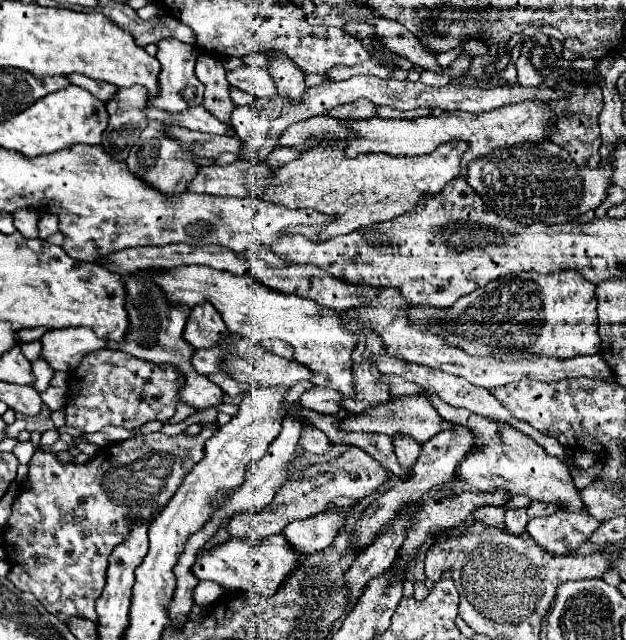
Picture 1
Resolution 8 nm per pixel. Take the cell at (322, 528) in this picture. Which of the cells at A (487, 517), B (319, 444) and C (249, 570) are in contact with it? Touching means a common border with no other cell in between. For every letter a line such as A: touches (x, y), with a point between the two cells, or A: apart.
A: apart
B: apart
C: touches (291, 544)

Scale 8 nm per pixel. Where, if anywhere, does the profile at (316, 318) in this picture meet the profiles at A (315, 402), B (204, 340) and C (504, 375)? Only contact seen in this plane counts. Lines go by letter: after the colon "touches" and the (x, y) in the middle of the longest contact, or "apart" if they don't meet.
A: touches (332, 388)
B: touches (217, 311)
C: touches (348, 326)

